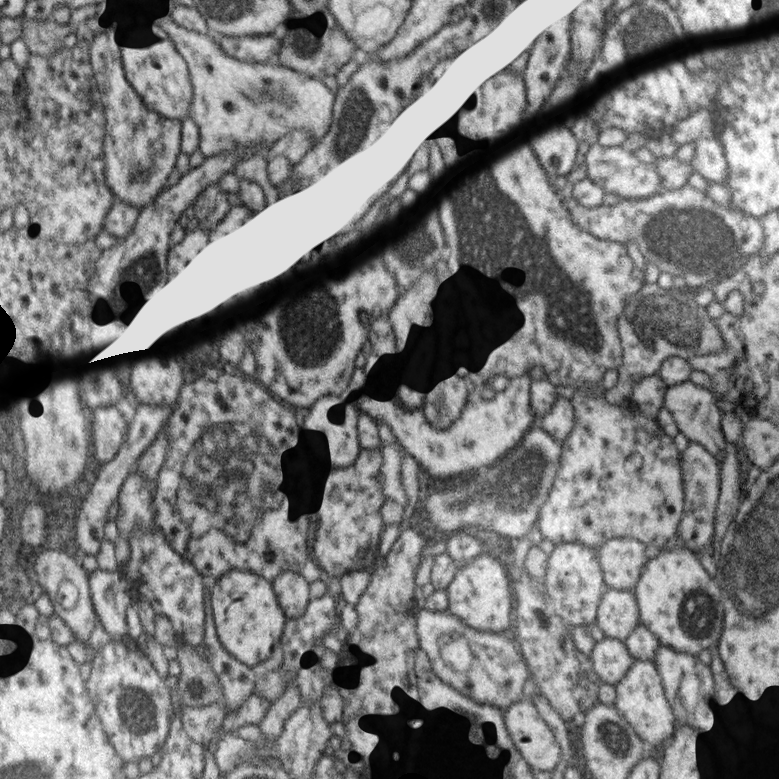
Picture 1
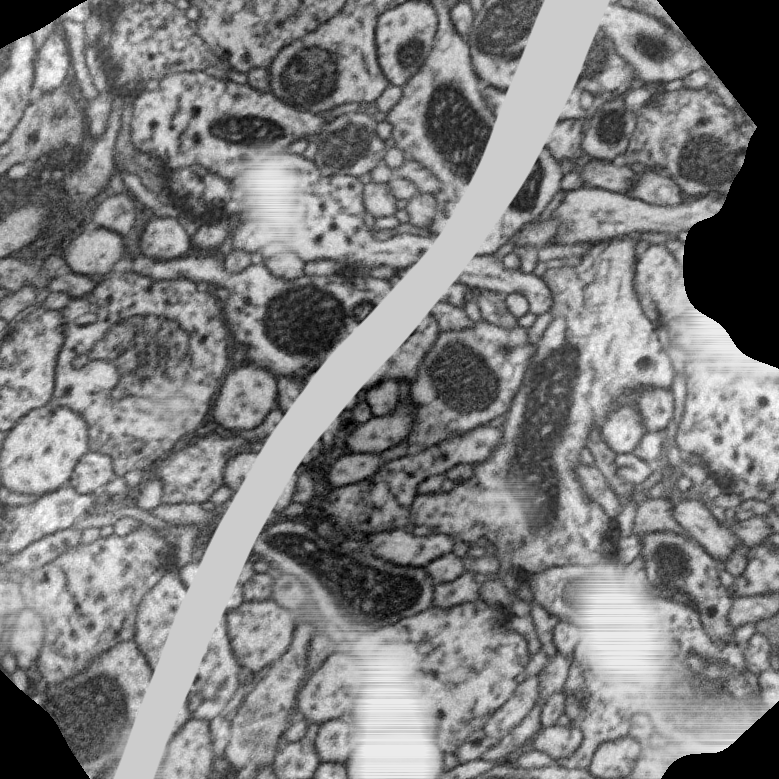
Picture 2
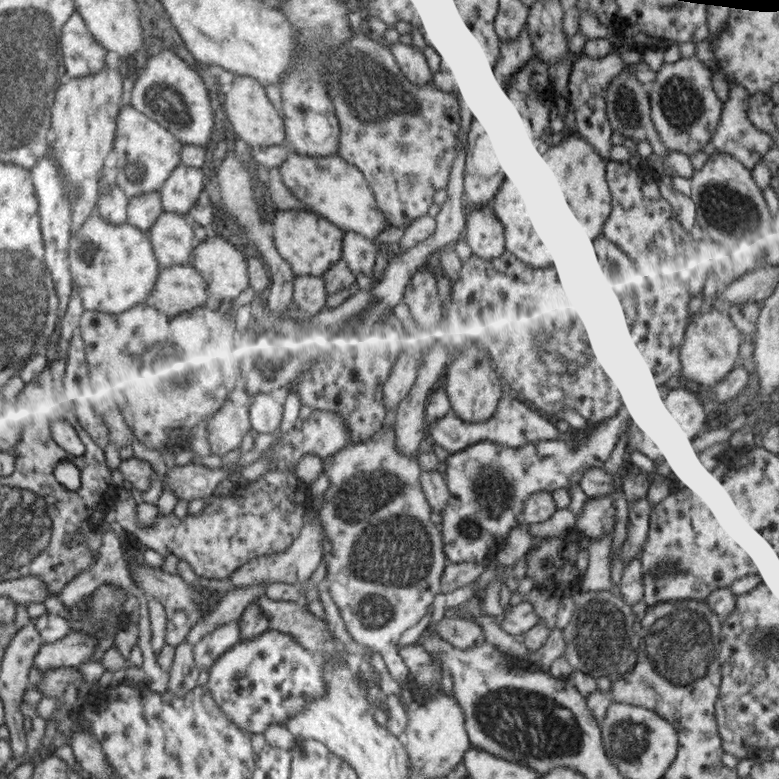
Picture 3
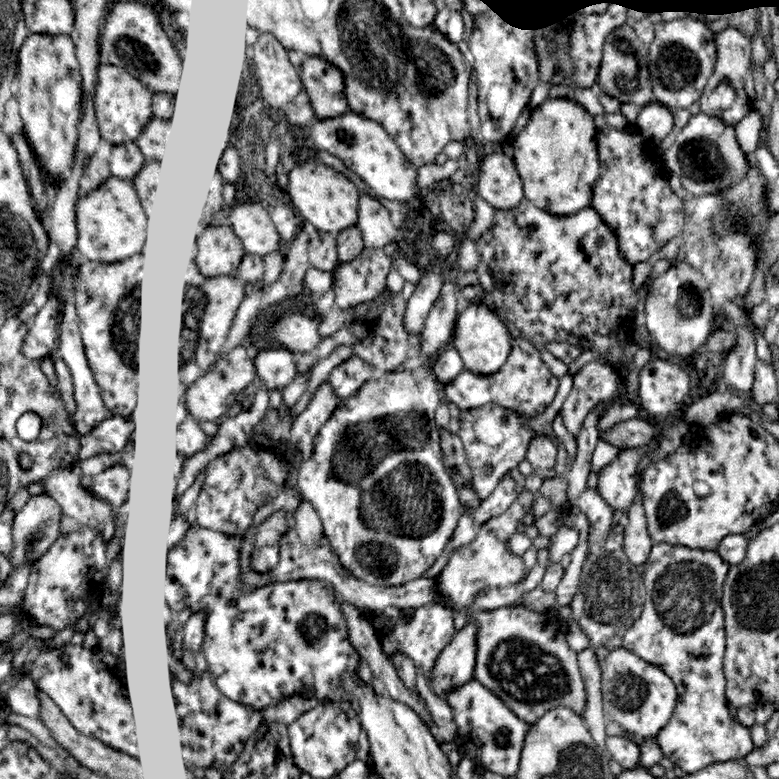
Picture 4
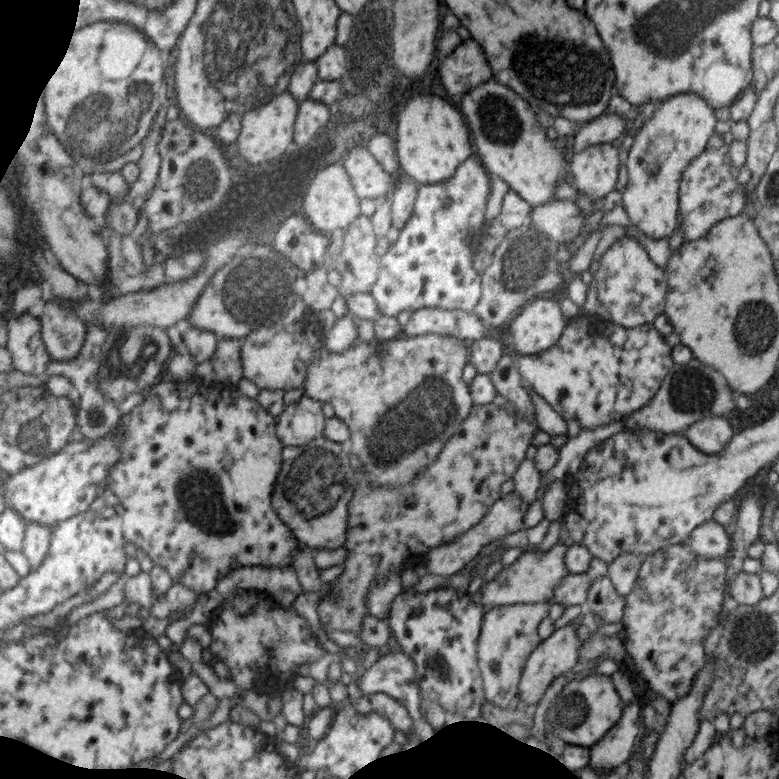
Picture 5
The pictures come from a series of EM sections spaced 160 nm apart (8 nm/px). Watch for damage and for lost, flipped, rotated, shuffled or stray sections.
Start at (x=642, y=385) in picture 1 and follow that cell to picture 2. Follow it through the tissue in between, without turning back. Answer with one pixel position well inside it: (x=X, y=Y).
(x=528, y=503)

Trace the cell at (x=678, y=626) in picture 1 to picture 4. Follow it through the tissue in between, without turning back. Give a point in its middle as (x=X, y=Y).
(x=111, y=225)

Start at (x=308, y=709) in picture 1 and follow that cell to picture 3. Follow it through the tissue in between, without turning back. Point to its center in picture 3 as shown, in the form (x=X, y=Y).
(x=511, y=17)

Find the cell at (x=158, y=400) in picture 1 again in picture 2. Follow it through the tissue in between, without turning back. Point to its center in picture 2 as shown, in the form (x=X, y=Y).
(x=163, y=238)

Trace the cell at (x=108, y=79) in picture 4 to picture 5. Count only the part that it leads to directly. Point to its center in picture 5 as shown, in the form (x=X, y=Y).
(x=318, y=14)

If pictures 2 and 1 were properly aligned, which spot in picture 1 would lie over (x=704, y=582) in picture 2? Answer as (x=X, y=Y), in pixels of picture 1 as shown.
(x=727, y=220)

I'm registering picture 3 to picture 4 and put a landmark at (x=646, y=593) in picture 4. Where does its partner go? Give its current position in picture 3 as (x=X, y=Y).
(x=645, y=643)

